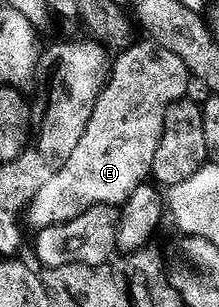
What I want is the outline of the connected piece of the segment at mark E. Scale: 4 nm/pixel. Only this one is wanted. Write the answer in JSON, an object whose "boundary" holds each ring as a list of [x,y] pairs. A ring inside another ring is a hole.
{"boundary":[[[148,38],[138,39],[129,47],[120,49],[109,69],[105,89],[95,102],[95,110],[91,110],[91,118],[87,118],[87,130],[83,130],[79,146],[71,150],[71,158],[67,158],[67,162],[59,171],[51,174],[49,183],[44,184],[27,205],[29,220],[34,224],[34,229],[46,228],[48,224],[62,224],[65,220],[75,218],[93,204],[120,205],[129,197],[131,190],[146,183],[153,170],[155,146],[159,146],[159,134],[163,130],[167,106],[171,101],[184,97],[189,76],[187,66],[183,66],[179,54],[163,50],[163,46],[154,44]]]}

